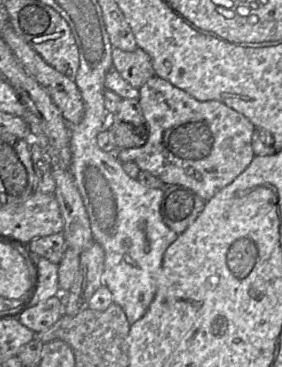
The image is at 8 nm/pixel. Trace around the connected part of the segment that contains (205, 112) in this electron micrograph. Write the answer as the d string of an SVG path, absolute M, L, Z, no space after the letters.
M151 77L139 88L139 104L148 130L146 143L114 152L122 163L133 162L165 185L182 185L205 201L236 179L252 162L254 125L216 100L199 101L168 80Z

